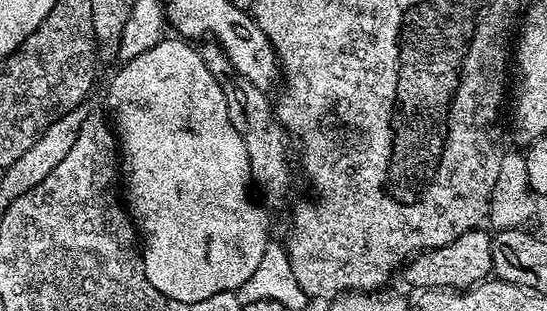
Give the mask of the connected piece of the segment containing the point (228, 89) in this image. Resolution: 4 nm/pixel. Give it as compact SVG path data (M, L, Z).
M210 41L201 48L202 60L204 65L208 65L208 69L212 73L212 77L216 77L216 81L221 85L222 92L226 98L228 105L228 117L232 121L232 125L242 134L244 141L244 149L248 149L248 161L250 162L250 177L255 188L258 187L266 194L265 202L278 203L290 191L290 143L292 147L291 136L286 134L286 128L282 126L274 117L274 108L271 100L268 98L267 92L261 91L256 85L252 85L252 81L248 81L244 77L240 77L240 73L236 73L236 69L232 65L232 61L228 61L228 57L224 53L224 49L220 49L217 43Z

